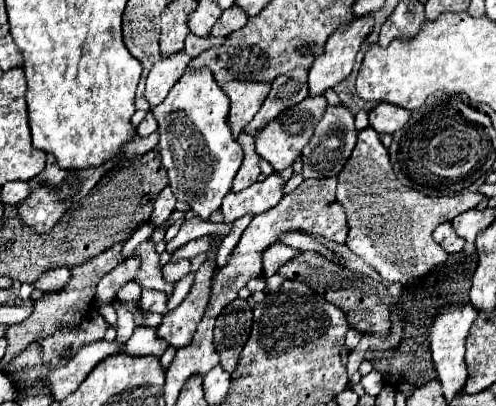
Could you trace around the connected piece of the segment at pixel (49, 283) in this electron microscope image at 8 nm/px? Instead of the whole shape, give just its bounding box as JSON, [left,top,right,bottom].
[35,268,69,292]

